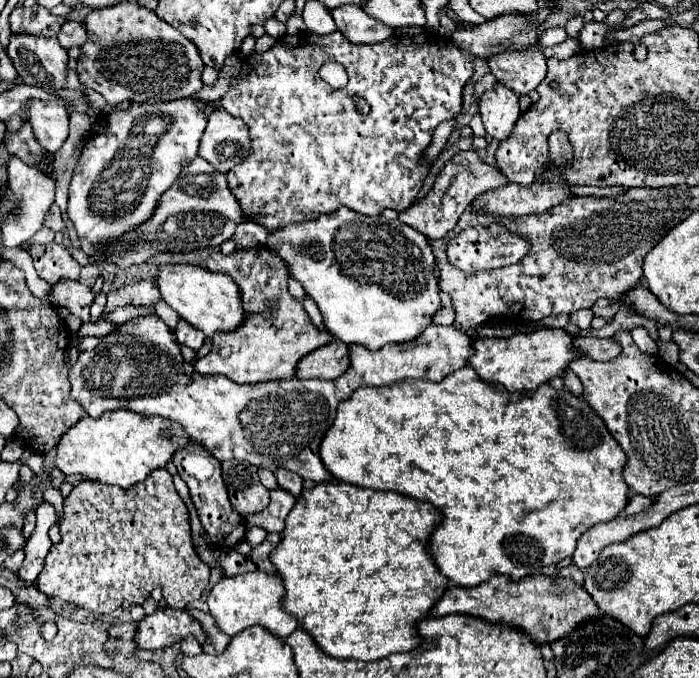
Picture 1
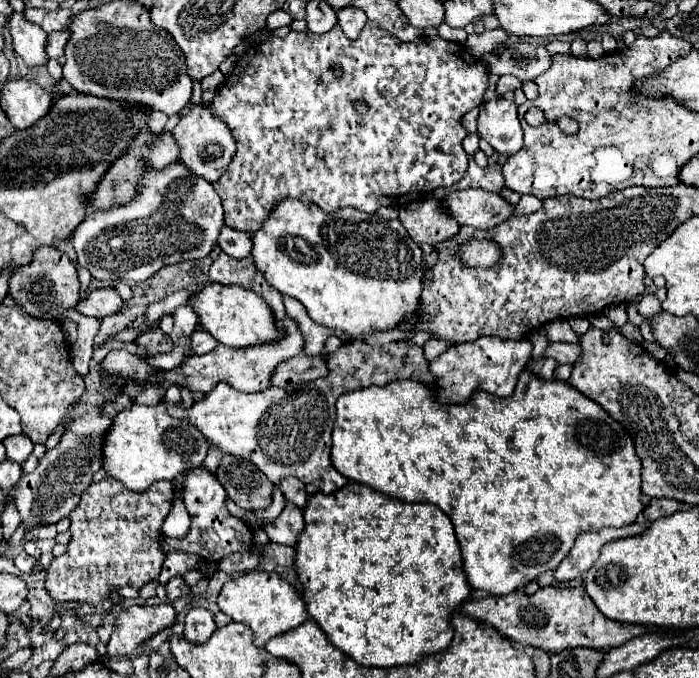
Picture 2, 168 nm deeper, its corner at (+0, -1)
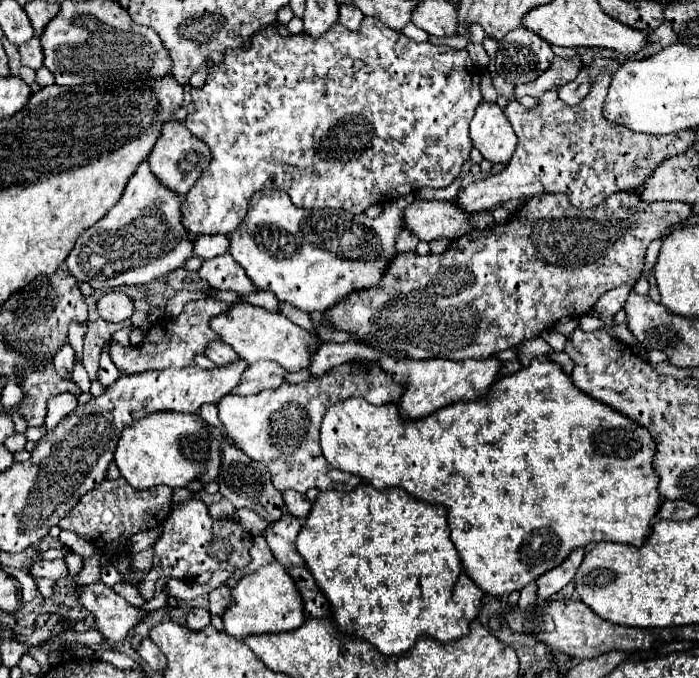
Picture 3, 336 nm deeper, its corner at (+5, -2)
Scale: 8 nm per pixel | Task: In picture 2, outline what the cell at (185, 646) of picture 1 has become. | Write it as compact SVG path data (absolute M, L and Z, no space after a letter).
M192 608L186 614L186 626L184 626L184 638L194 644L204 644L206 638L210 638L216 630L214 616L206 608Z

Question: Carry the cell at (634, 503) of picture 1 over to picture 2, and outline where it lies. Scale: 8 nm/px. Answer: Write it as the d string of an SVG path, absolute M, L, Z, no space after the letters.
M658 498L658 500L652 500L652 504L644 510L644 516L652 522L652 520L658 520L662 516L670 516L674 512L678 512L682 508L682 504L674 498Z

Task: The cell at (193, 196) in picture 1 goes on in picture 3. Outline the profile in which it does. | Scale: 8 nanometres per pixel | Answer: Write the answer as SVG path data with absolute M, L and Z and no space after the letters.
M143 161L133 177L129 179L121 201L93 227L87 227L75 241L75 247L65 259L67 269L77 281L87 281L93 289L107 291L125 285L145 285L155 277L161 277L169 271L175 271L185 265L187 259L193 257L195 237L183 225L183 197L171 189L167 189L149 169L149 161Z

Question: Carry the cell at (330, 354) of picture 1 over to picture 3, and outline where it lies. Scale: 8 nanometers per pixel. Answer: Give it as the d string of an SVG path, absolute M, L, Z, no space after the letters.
M257 361L247 367L245 377L241 379L241 387L237 387L235 393L237 395L251 395L251 393L259 393L263 389L277 389L283 383L287 383L285 381L287 373L289 371L277 363Z

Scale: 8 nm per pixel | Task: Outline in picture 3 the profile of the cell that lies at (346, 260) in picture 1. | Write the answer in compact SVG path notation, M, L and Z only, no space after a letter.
M259 191L249 203L249 211L241 227L237 227L237 231L233 231L229 237L229 253L259 289L275 293L279 301L289 303L305 313L327 313L351 293L371 289L381 283L385 269L397 257L395 243L403 231L401 217L405 215L405 207L409 207L413 201L413 195L395 199L385 205L377 219L369 219L367 215L353 215L343 209L301 209L295 207L289 195L283 191Z

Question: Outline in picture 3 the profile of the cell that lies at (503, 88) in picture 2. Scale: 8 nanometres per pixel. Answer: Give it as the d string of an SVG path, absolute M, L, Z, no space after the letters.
M555 56L549 68L542 72L536 80L515 87L515 97L517 99L524 96L539 98L553 85L565 85L567 81L571 81L573 75L577 73L579 65L582 65L580 56L576 56L575 58Z

